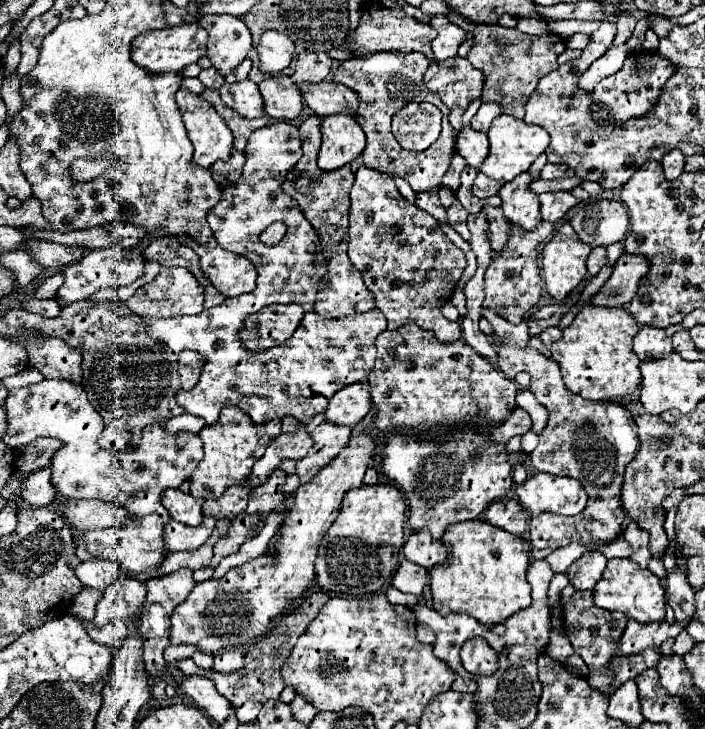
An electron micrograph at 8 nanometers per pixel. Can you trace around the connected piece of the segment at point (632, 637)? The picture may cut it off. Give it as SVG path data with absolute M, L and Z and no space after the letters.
M628 621L620 641L618 641L618 655L634 655L640 653L648 647L660 647L666 639L676 637L688 623L638 623L638 621Z

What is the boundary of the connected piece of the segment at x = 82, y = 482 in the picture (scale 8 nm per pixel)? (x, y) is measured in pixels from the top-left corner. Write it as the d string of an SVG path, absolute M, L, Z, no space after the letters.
M44 379L34 385L12 389L6 399L8 431L2 441L8 447L32 441L32 437L56 437L64 443L52 459L52 483L70 499L99 499L120 507L128 507L130 521L120 527L88 530L83 533L86 549L96 559L110 559L120 567L144 573L158 571L166 559L164 527L170 521L168 511L160 503L160 495L168 487L180 487L192 475L202 459L202 441L198 435L168 437L162 425L148 425L142 431L142 443L136 453L112 453L98 445L104 431L104 419L88 403L80 385L64 379Z

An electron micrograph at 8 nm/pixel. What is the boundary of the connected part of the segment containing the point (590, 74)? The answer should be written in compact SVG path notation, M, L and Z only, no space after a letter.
M620 45L620 47L610 47L600 59L596 59L590 67L588 67L588 71L584 71L584 75L580 77L580 89L584 89L584 91L592 91L594 89L594 85L598 83L598 81L602 81L604 77L610 77L610 75L614 75L622 65L624 65L624 59L628 59L628 55L630 55L630 45Z

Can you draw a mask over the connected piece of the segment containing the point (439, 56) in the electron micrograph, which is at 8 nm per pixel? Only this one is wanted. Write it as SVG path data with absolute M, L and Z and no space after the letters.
M434 15L430 19L432 27L438 31L436 39L432 39L432 53L436 61L446 61L456 55L458 45L464 41L466 31L462 31L458 25L450 23L444 15Z

